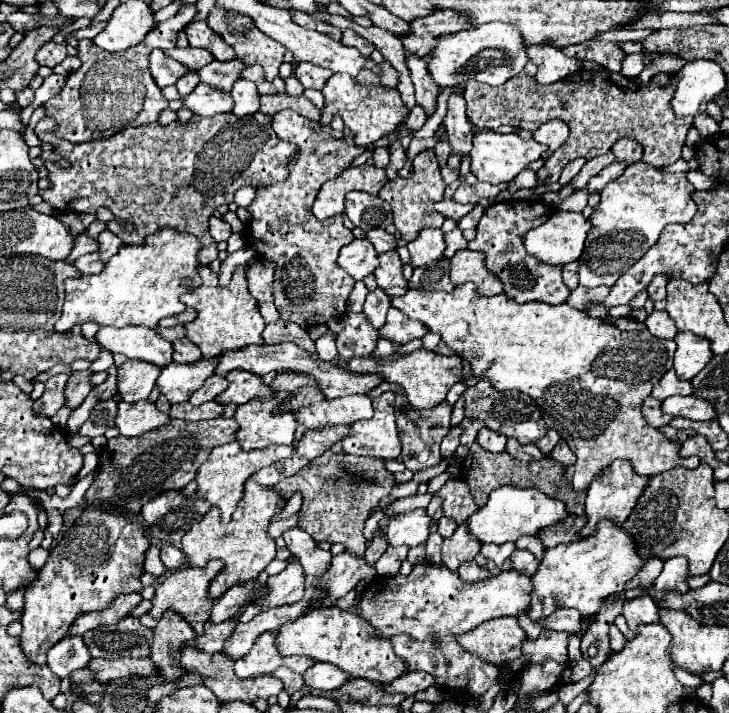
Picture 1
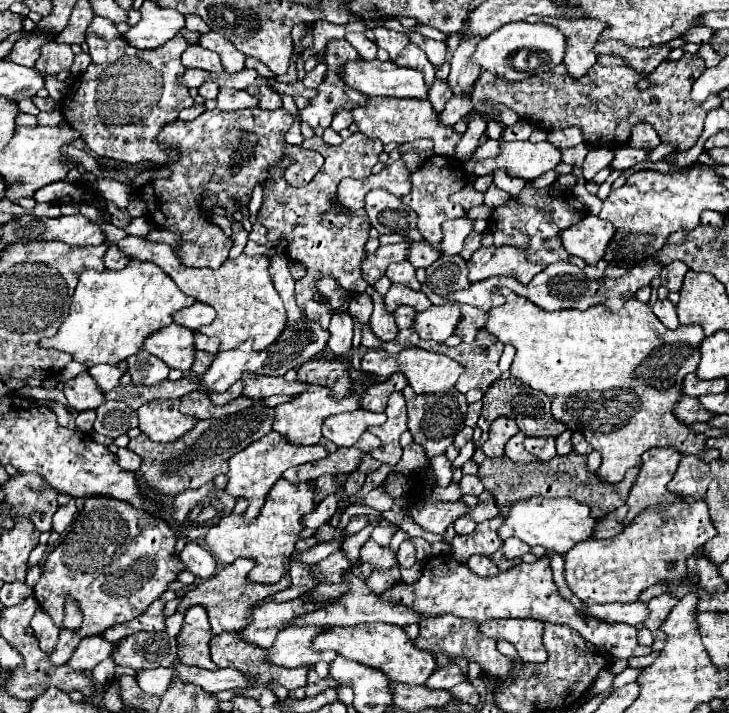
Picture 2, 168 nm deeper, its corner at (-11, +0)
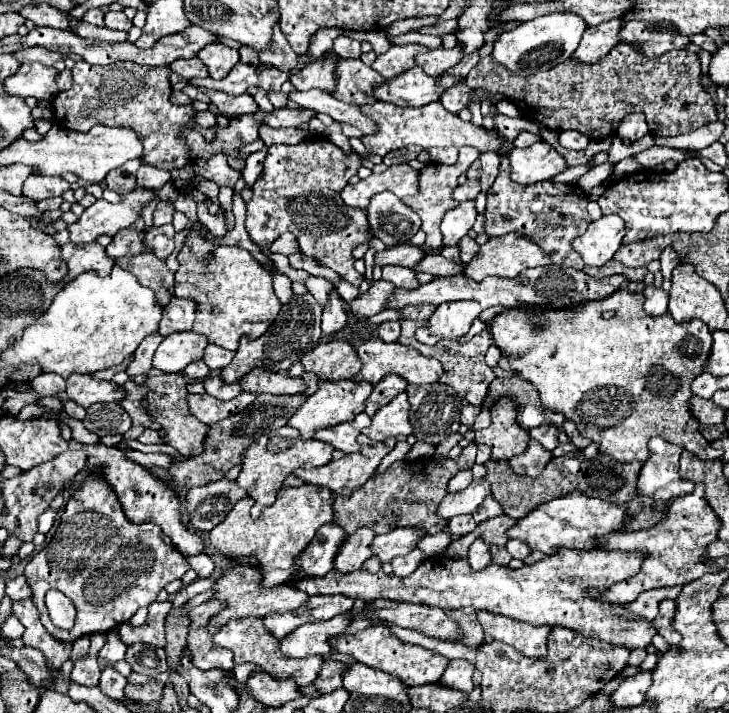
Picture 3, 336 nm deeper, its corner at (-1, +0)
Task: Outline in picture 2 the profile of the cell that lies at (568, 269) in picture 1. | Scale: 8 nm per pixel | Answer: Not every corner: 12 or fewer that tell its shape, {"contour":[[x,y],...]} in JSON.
{"contour":[[606,261],[586,265],[584,273],[588,279],[602,279]]}

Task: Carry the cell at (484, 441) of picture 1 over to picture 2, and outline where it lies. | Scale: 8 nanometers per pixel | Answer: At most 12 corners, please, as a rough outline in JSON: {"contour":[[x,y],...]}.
{"contour":[[524,433],[508,441],[506,455],[516,465],[538,461],[524,449]]}

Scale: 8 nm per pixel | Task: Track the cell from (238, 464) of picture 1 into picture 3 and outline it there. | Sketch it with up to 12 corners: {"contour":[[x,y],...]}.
{"contour":[[292,427],[262,435],[242,455],[238,487],[254,517],[298,467],[332,461],[334,447]]}

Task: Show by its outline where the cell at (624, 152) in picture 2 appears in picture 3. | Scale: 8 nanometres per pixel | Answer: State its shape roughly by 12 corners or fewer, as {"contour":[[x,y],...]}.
{"contour":[[652,145],[632,155],[642,167],[686,159],[684,151]]}

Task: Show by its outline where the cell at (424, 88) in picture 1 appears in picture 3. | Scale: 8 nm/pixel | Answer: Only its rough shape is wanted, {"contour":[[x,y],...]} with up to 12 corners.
{"contour":[[394,45],[372,63],[384,79],[416,65],[420,45]]}

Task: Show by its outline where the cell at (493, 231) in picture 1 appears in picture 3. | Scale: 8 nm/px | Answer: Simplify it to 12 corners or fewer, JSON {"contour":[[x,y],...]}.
{"contour":[[508,157],[488,189],[486,233],[538,243],[582,269],[570,239],[590,225],[578,185],[510,179]]}

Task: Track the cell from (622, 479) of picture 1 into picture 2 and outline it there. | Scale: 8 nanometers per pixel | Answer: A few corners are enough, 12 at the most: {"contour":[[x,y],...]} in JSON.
{"contour":[[672,447],[642,455],[626,501],[628,523],[648,507],[680,501],[668,491],[682,455]]}

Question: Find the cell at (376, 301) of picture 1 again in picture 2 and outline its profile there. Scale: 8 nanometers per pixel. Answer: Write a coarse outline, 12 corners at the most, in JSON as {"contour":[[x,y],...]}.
{"contour":[[414,307],[394,311],[398,329],[410,329],[416,317]]}

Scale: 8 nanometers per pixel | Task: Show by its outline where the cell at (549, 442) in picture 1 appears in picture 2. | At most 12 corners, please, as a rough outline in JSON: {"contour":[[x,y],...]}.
{"contour":[[572,431],[556,437],[556,449],[560,455],[572,451]]}

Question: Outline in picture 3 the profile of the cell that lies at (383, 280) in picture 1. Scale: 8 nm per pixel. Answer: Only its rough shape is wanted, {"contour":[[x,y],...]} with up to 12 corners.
{"contour":[[382,267],[382,279],[400,289],[420,285],[408,267]]}

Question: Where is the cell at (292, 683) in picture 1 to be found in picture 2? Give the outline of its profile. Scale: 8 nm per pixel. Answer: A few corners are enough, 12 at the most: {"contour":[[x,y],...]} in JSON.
{"contour":[[312,669],[306,695],[318,695],[338,683],[332,677],[320,679]]}

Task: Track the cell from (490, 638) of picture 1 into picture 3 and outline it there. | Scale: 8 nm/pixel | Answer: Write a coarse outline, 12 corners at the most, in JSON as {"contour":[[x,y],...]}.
{"contour":[[488,611],[478,623],[526,657],[546,655],[550,627],[534,627]]}

